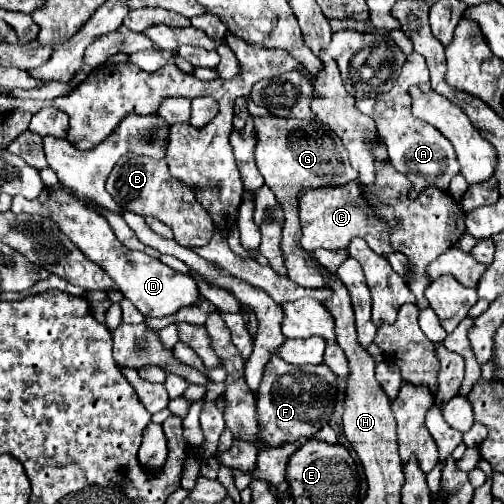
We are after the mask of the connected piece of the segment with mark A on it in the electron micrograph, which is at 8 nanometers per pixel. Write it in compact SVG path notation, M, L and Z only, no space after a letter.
M411 52L405 60L397 78L397 82L393 84L389 94L379 94L375 98L365 98L359 100L357 106L363 114L371 116L377 124L379 136L383 138L387 152L389 152L389 162L395 166L395 170L399 170L401 174L405 174L415 188L427 188L431 186L441 186L441 190L447 190L449 180L459 174L459 162L455 156L455 150L451 146L451 142L431 124L419 120L413 116L411 112L411 96L409 96L409 86L415 84L423 92L431 89L429 87L429 70L425 58L417 52Z

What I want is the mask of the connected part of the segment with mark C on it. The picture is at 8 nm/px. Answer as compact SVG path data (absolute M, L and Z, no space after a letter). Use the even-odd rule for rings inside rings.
M349 182L347 186L337 188L319 188L319 190L303 190L299 196L299 214L303 224L301 246L307 252L317 248L325 250L341 250L347 248L351 238L363 238L369 248L377 254L393 252L389 244L389 226L385 220L377 218L375 208L363 196L363 186L359 182Z

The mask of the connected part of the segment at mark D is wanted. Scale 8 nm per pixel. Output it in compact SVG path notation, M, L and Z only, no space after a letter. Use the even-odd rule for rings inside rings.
M45 188L43 194L39 194L39 198L35 198L35 200L15 196L11 210L15 214L21 214L21 212L39 214L39 216L45 216L45 218L51 218L53 222L57 222L59 228L75 242L75 246L79 246L79 250L83 254L87 254L87 258L91 258L95 264L99 264L111 276L111 280L117 284L119 292L127 300L131 300L133 306L145 318L165 318L165 316L175 314L179 308L191 306L199 300L199 290L197 290L197 284L193 278L171 270L157 258L151 258L143 252L133 252L133 250L125 248L115 238L109 222L103 216L99 216L95 210L87 208L85 204L81 204L81 200L75 200L75 196L71 196L67 192Z

